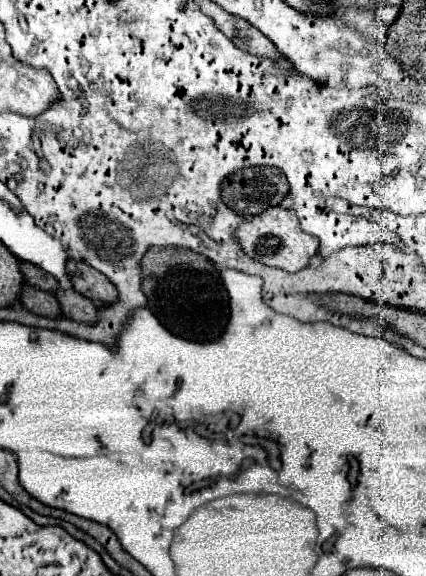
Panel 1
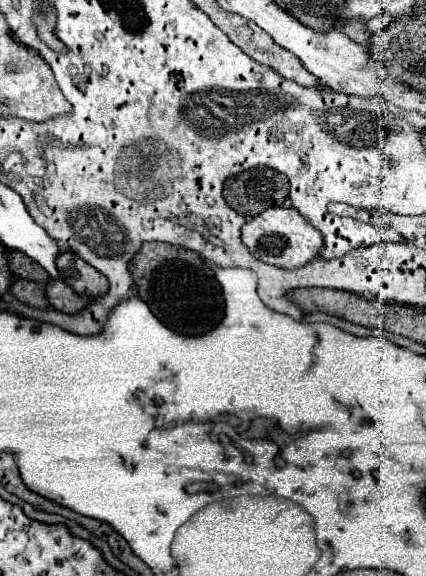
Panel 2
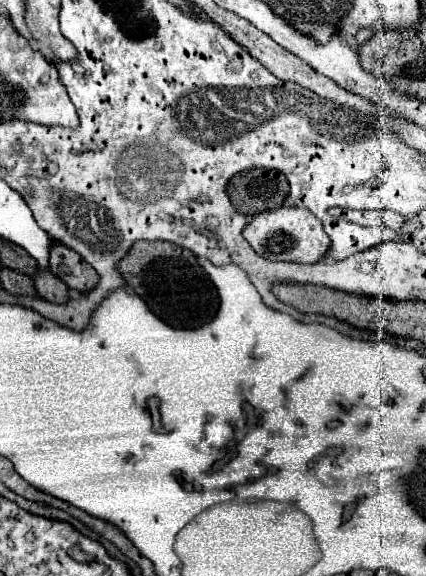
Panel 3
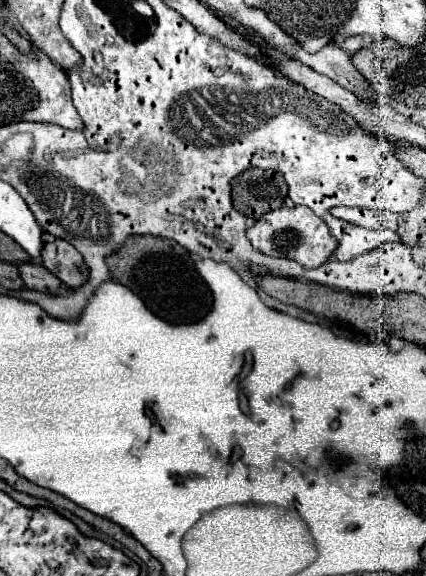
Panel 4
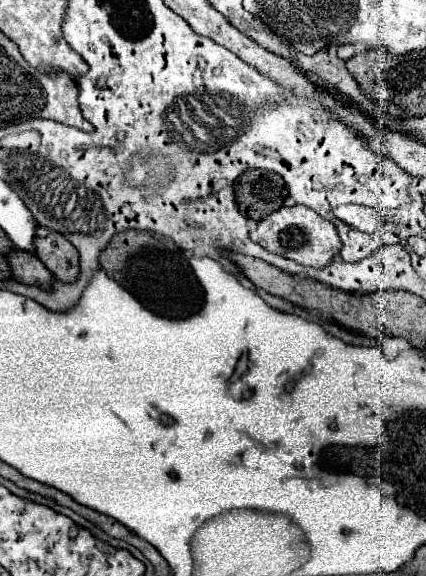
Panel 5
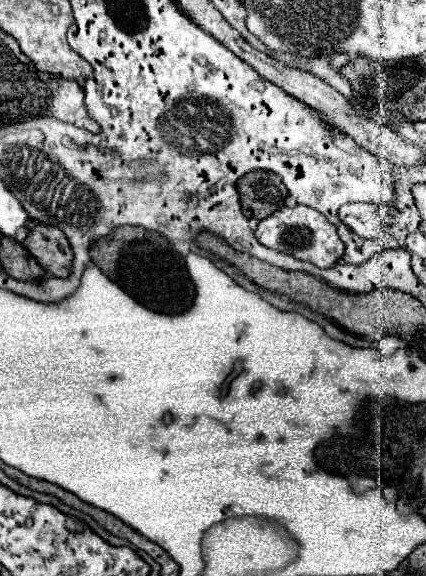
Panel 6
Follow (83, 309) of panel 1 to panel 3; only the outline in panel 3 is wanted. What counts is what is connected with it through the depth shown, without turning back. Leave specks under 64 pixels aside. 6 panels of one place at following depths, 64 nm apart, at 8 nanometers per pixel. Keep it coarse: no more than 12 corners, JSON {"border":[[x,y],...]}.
{"border":[[48,270],[32,276],[36,292],[50,302],[66,302],[68,286]]}

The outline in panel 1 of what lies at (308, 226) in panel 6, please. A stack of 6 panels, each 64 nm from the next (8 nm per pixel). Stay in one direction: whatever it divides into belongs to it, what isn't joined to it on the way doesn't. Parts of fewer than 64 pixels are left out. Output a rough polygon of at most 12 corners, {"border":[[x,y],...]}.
{"border":[[280,206],[236,230],[246,254],[298,272],[318,252],[318,238],[294,228]]}

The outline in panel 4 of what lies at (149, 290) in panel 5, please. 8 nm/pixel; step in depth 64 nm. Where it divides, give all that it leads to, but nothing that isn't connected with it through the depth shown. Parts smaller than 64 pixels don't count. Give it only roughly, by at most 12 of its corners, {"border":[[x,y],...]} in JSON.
{"border":[[132,234],[106,264],[156,316],[196,322],[212,306],[190,252]]}

